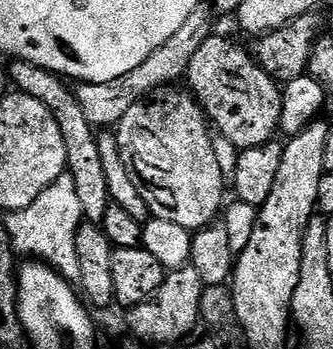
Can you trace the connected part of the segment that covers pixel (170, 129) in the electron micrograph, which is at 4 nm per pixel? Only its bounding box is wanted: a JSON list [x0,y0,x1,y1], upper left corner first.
[115,87,225,231]

